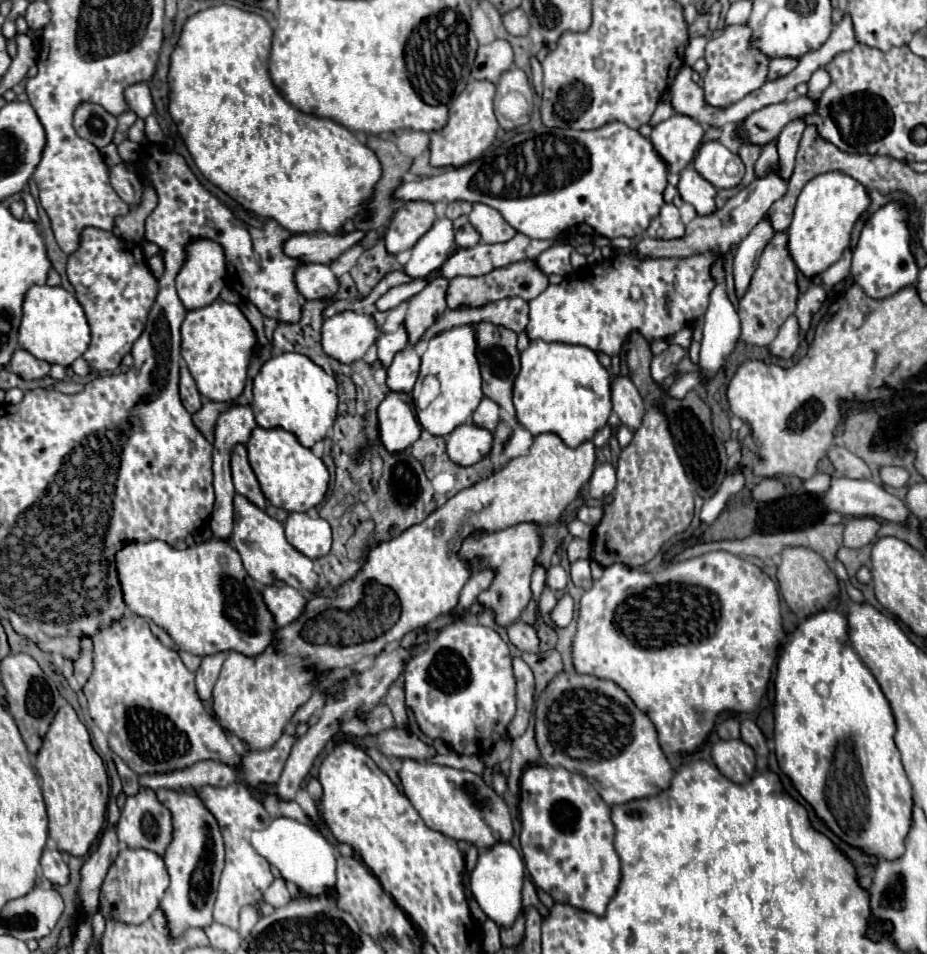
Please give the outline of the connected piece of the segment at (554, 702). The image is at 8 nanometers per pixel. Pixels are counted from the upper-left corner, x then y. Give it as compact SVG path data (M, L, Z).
M560 672L536 700L536 744L548 766L578 772L604 788L604 801L610 806L652 796L652 792L664 790L672 778L672 768L658 744L654 724L634 706L626 692L610 680L582 676L576 672Z

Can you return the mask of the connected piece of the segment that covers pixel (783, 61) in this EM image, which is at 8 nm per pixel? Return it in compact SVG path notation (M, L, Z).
M784 56L784 58L774 58L770 62L770 72L768 72L768 80L776 80L780 76L786 76L788 72L792 72L798 64L798 58L790 58L790 56Z

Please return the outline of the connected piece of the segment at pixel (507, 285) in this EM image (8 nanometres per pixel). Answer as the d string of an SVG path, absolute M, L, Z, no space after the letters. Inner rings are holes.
M532 260L516 262L512 266L494 270L480 278L466 278L466 276L452 278L450 288L448 288L448 308L456 310L462 304L470 306L470 308L478 308L478 306L488 304L490 300L500 300L500 298L508 298L508 296L516 296L516 294L528 294L528 300L532 300L540 292L544 292L546 286L548 286L548 278L534 266Z

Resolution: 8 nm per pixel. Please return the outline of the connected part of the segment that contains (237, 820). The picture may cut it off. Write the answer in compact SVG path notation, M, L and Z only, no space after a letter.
M234 782L224 788L204 786L198 790L198 794L204 800L204 804L208 804L208 810L216 816L224 836L225 866L221 873L218 898L214 906L214 920L236 930L240 910L248 904L258 904L262 898L262 892L274 880L268 860L264 860L250 844L250 832L266 828L272 822L272 816L266 812L262 802L250 792L250 788L244 784Z

